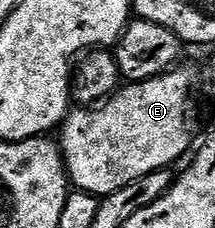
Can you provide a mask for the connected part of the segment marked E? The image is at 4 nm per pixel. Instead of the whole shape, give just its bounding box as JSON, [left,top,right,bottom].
[60,68,194,196]

